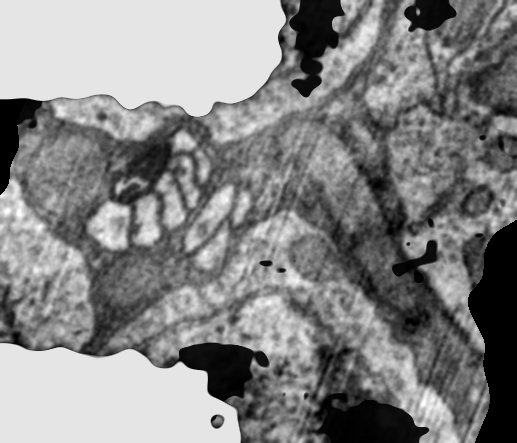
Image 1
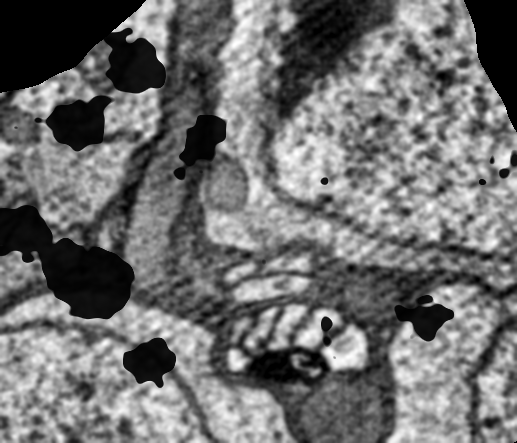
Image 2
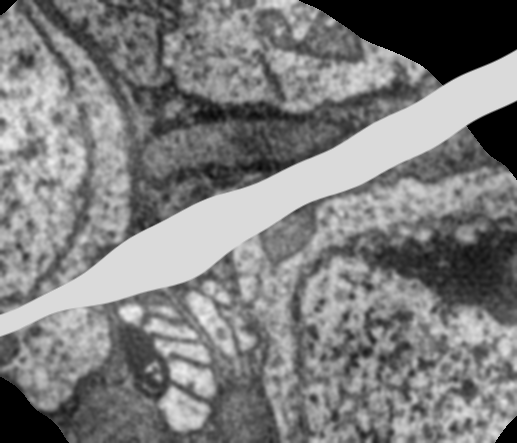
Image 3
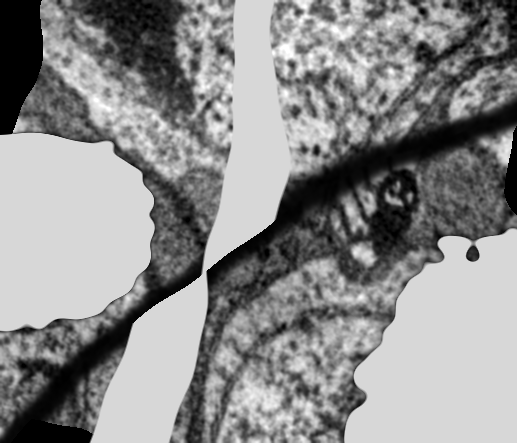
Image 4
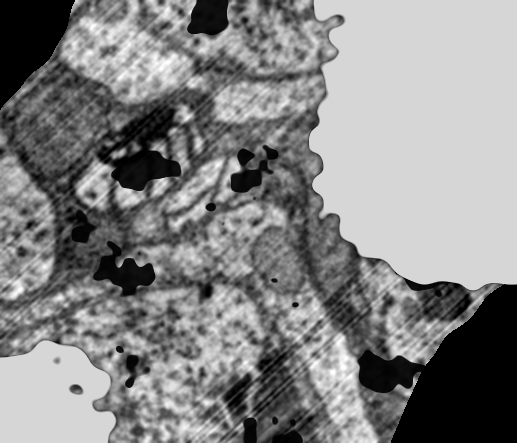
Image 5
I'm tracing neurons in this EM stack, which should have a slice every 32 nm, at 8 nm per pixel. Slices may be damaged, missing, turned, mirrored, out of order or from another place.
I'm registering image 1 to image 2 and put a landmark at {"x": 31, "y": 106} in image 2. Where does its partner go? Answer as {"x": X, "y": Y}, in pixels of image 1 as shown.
{"x": 508, "y": 179}

